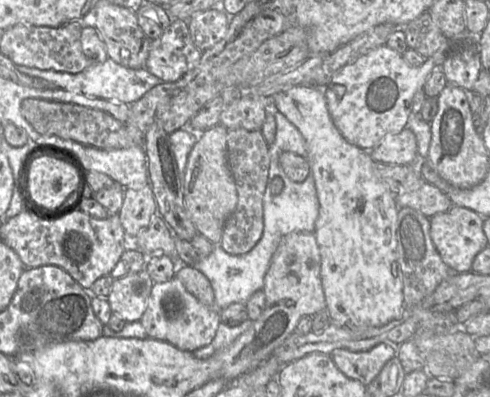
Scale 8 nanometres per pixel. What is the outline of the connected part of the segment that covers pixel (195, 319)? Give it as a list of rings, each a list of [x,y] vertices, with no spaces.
[[[173,277],[165,282],[154,282],[140,322],[148,337],[168,342],[180,350],[193,352],[213,341],[222,321],[218,308],[201,303],[177,277]]]

